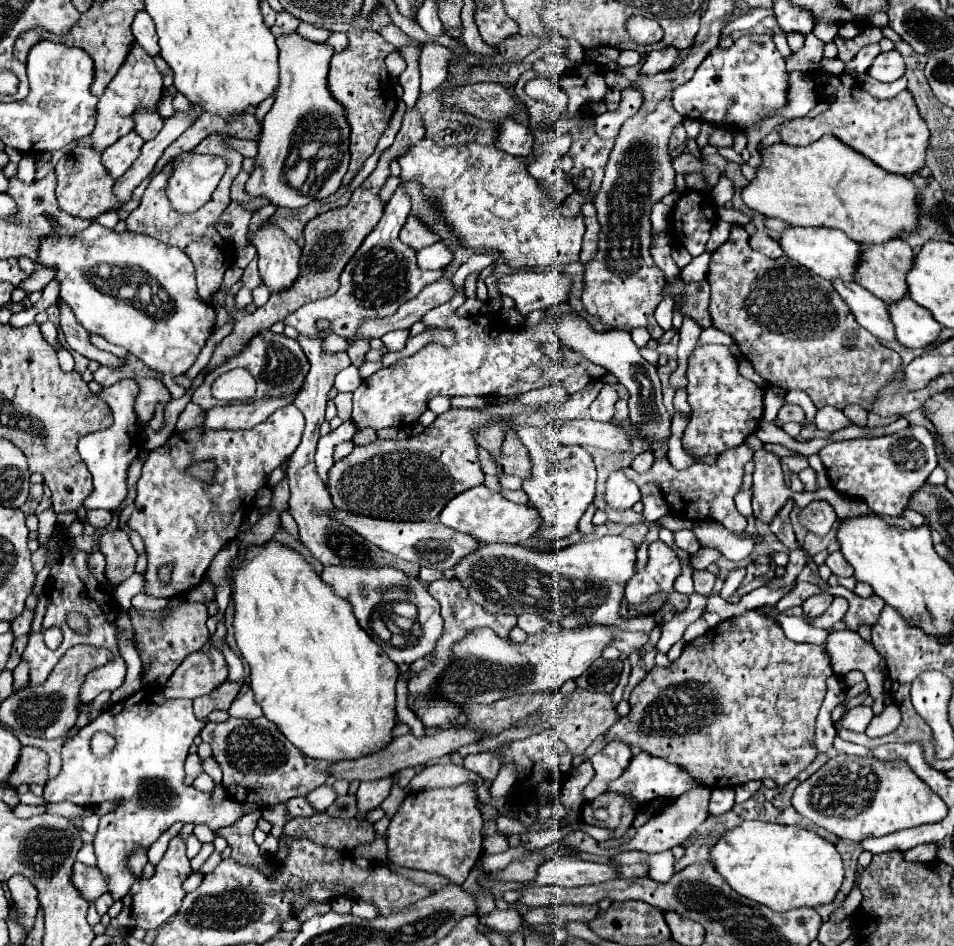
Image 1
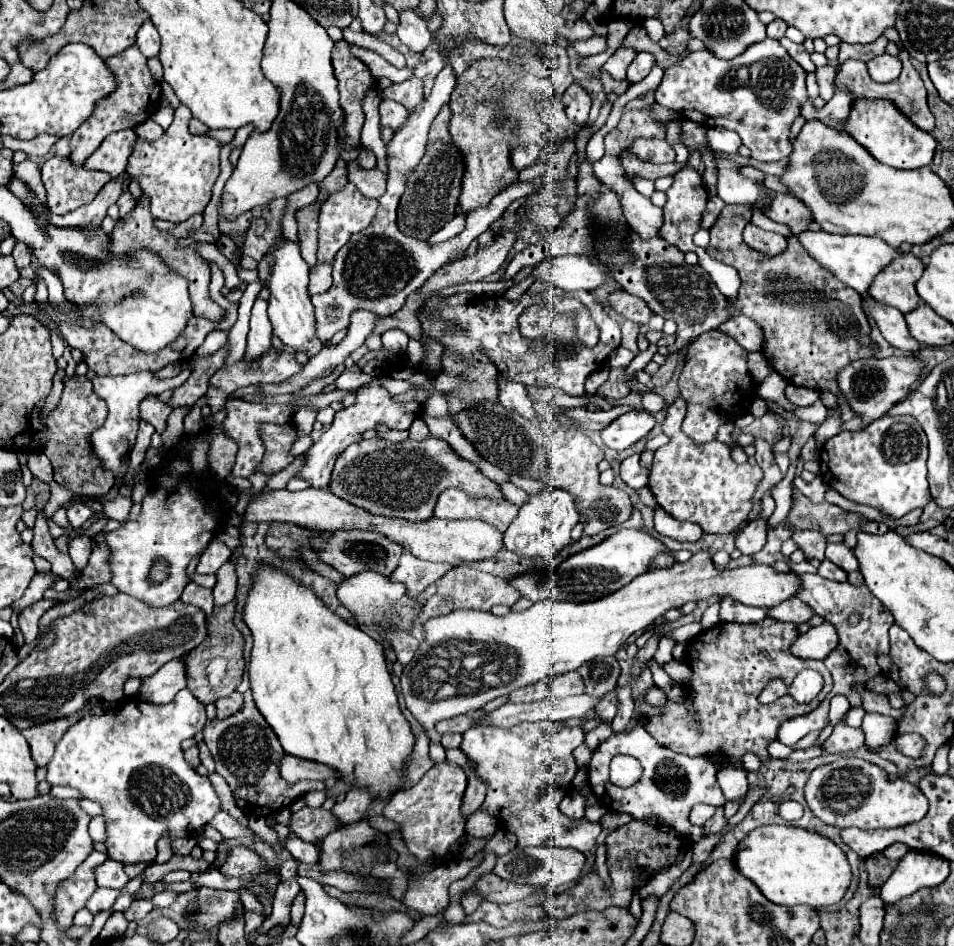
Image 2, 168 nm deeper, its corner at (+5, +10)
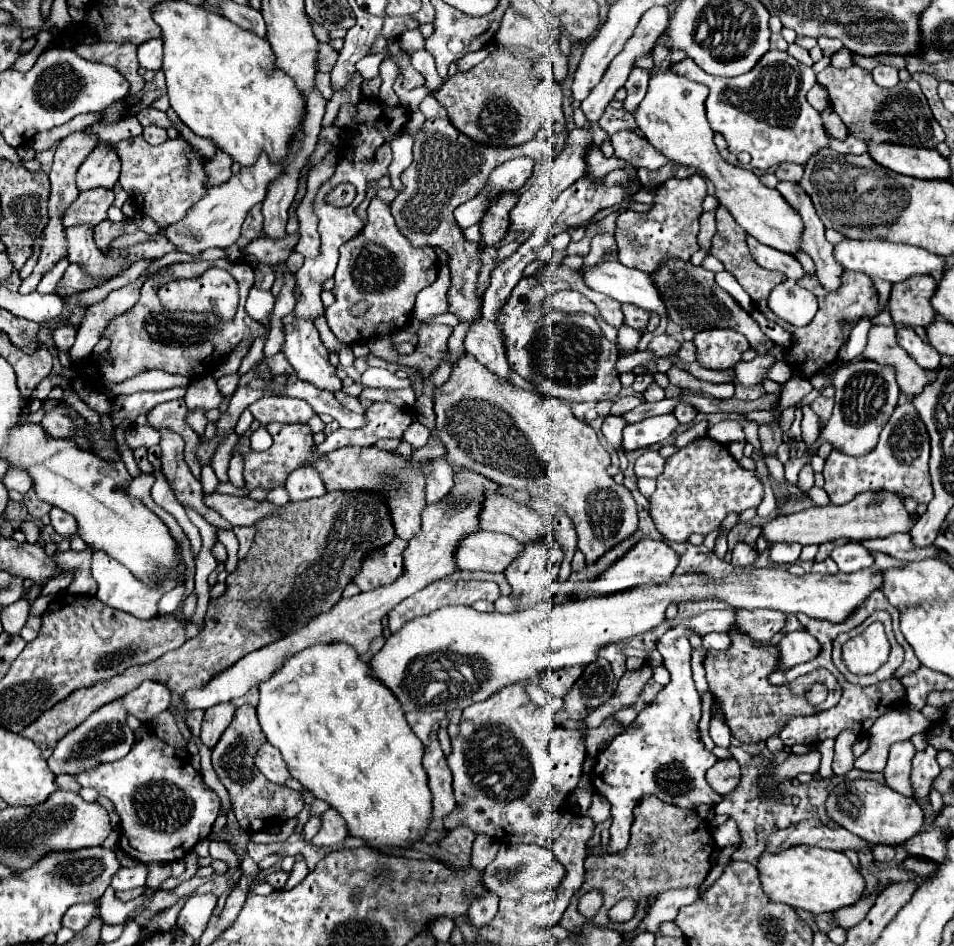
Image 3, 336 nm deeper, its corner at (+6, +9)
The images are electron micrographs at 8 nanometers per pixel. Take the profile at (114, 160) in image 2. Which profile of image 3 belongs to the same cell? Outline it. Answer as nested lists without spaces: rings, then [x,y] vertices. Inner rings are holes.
[[[101,141],[85,159],[85,163],[79,167],[77,187],[79,191],[87,191],[95,187],[111,189],[119,179],[119,171],[121,167],[119,167],[117,151]]]

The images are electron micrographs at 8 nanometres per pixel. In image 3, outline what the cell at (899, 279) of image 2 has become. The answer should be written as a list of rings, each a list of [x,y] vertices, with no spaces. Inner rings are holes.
[[[913,275],[905,281],[893,283],[887,307],[895,325],[927,327],[927,323],[935,319],[935,311],[929,305],[935,287],[937,281],[931,275]]]

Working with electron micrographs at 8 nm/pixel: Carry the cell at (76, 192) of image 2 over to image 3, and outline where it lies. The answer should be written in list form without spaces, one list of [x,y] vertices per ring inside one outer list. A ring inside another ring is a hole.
[[[95,187],[91,191],[81,191],[79,197],[65,209],[63,213],[63,225],[79,225],[79,223],[91,223],[97,225],[103,219],[107,219],[107,209],[113,203],[113,189]]]

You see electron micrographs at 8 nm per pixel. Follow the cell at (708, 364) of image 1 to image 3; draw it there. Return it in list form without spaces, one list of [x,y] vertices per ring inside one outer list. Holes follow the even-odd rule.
[[[707,329],[693,337],[697,363],[715,369],[727,371],[741,361],[743,351],[749,349],[745,335],[731,329]]]

